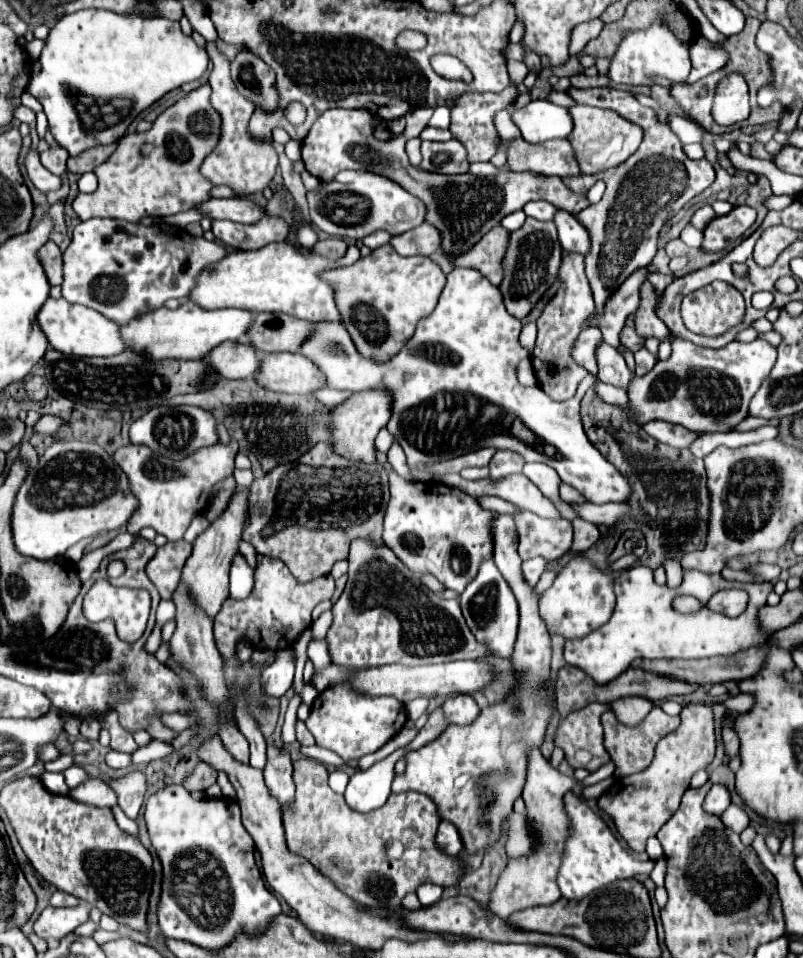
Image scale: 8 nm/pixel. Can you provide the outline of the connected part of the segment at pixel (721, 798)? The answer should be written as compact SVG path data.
M722 785L712 787L704 799L704 811L710 815L722 815L728 805L730 805L730 795L728 789Z

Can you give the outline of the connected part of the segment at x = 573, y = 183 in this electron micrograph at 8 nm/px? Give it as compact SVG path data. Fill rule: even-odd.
M582 172L578 176L570 176L564 179L564 183L570 187L570 189L574 189L574 191L586 191L586 189L590 189L596 181L592 179L592 177L584 177L585 174Z

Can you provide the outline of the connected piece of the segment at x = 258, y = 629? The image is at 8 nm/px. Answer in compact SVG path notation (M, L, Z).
M256 553L254 569L254 589L244 601L224 601L222 611L214 619L216 647L224 659L236 657L236 645L246 639L254 649L262 651L282 651L290 649L298 635L312 623L312 609L320 601L328 601L334 593L334 579L330 575L318 577L316 581L300 583L292 577L288 567L274 557L264 557Z

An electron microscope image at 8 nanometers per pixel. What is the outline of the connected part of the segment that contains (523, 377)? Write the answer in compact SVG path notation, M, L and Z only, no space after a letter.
M530 358L523 359L518 365L517 377L521 384L525 386L535 386L537 384Z

